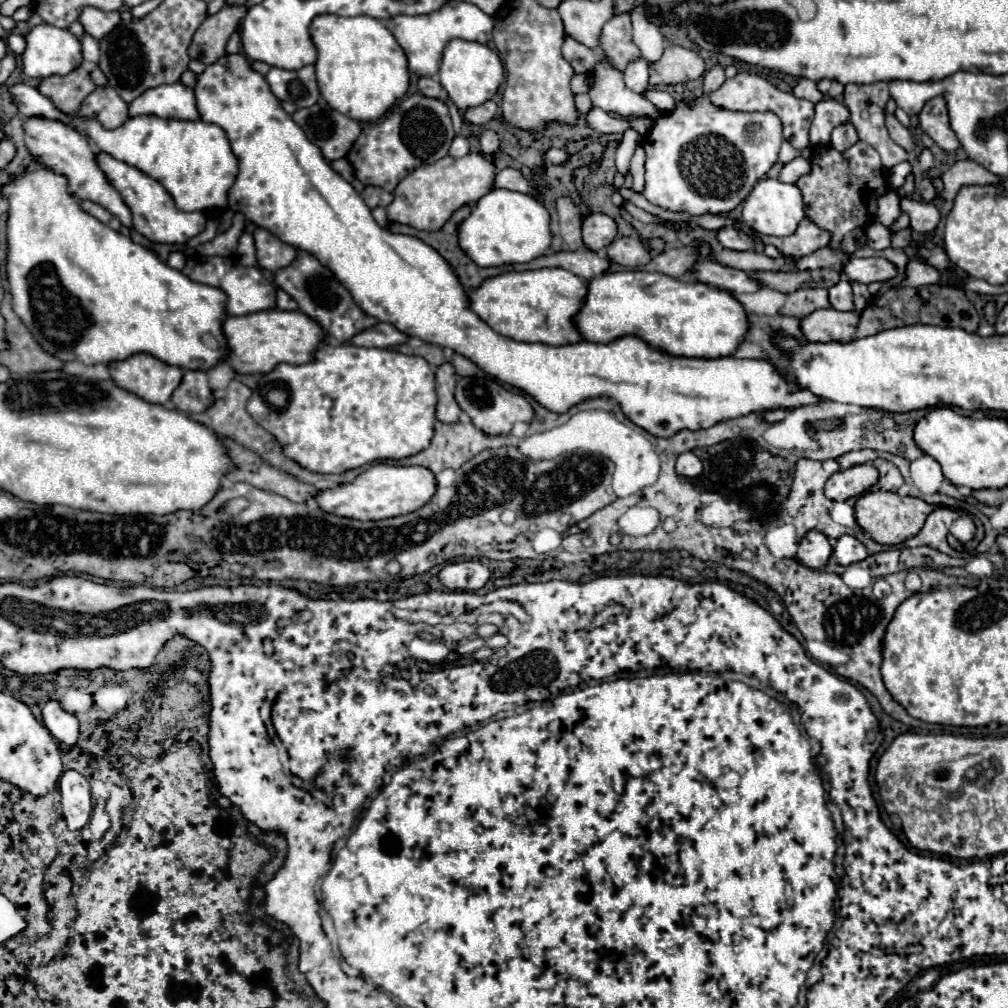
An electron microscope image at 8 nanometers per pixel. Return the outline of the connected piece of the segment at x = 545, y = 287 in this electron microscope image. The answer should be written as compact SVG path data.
M542 268L524 273L504 273L482 281L478 289L468 295L470 309L480 315L494 331L516 341L564 345L578 343L580 335L572 317L582 307L586 295L586 281L561 268Z

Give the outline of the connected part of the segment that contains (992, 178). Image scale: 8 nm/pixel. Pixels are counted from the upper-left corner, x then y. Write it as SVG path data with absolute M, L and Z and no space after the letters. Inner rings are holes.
M972 159L956 161L944 175L942 175L942 193L940 199L952 201L962 185L990 185L990 183L1000 183L1002 177L990 173L982 165L978 165Z

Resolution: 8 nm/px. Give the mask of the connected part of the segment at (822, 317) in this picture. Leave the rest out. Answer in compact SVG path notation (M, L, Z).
M818 309L802 319L802 331L808 341L848 341L856 335L858 321L858 311L842 313L836 309Z

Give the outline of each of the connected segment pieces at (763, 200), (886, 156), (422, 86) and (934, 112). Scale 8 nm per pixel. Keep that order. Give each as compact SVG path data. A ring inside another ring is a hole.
M778 179L758 181L742 207L742 221L752 231L758 231L762 235L788 237L796 231L796 227L802 219L804 219L804 203L802 203L800 189L796 185L788 185L788 183L782 183Z
M878 81L878 83L870 83L870 85L846 85L844 89L844 105L850 109L850 121L854 123L856 131L858 131L858 137L860 141L872 145L880 157L882 157L882 163L886 167L894 167L902 161L908 159L908 153L896 145L888 131L886 131L886 125L884 125L884 107L886 107L886 101L890 99L890 93L888 93L888 83L884 81Z
M420 77L418 89L420 89L420 93L424 93L428 97L440 97L442 95L442 87L440 87L436 77Z
M942 95L930 99L918 117L920 117L922 131L928 133L940 149L956 151L960 147L960 141L956 139L956 133L950 127L948 107L946 107L946 99Z

